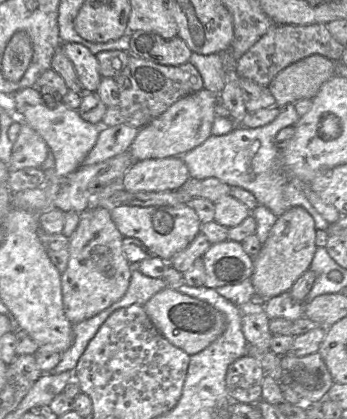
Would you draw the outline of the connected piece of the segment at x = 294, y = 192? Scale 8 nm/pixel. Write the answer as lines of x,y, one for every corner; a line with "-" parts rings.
288,104
280,108
279,115
271,123
255,129
238,125
226,135
211,135
201,145
180,158
187,166
190,178
215,178
229,187
242,188
255,197
258,205
267,208
276,217
293,207
302,207
313,217
316,229
326,231
330,224
308,201
301,186
286,173
281,151
274,145
277,133
286,127
294,127
299,118
295,105

